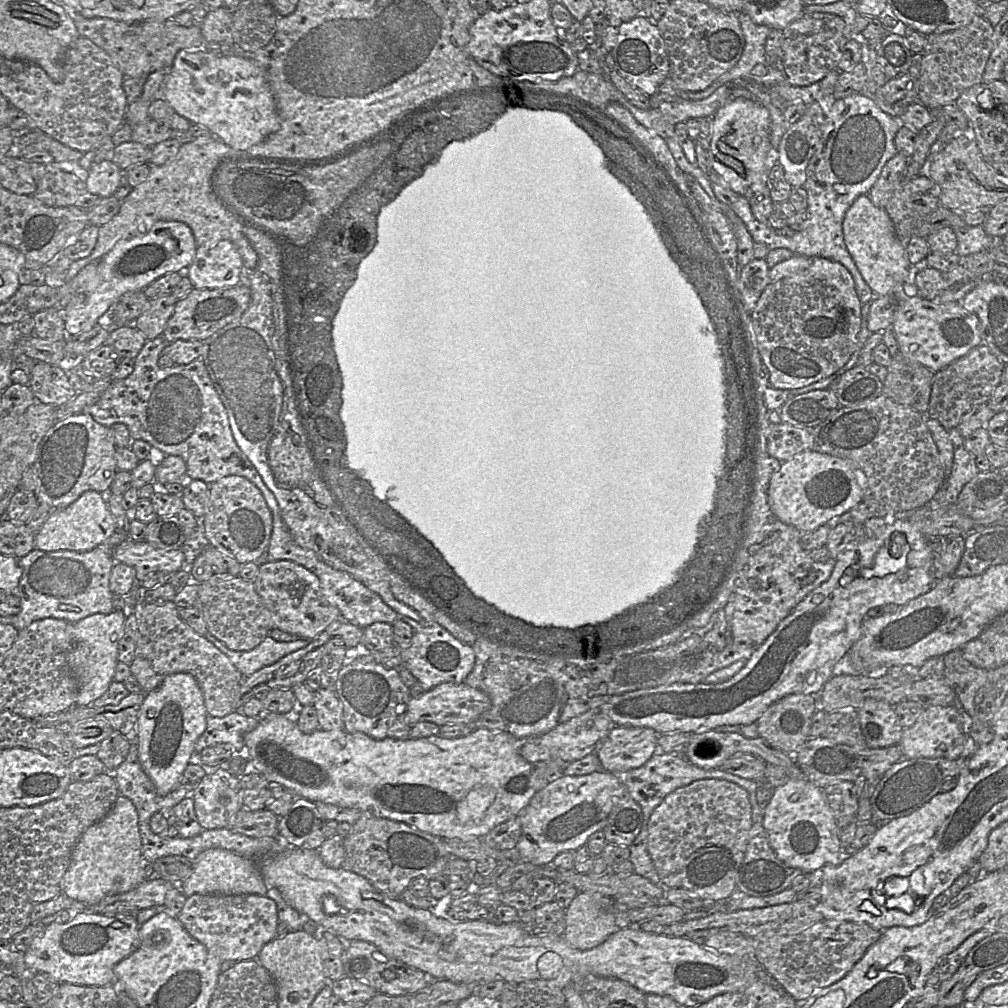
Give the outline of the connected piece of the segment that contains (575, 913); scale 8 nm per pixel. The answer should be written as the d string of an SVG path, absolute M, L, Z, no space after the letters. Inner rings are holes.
M578 892L569 907L565 910L565 929L562 934L564 940L573 948L588 950L606 940L618 928L615 915L611 909L612 898L600 894Z

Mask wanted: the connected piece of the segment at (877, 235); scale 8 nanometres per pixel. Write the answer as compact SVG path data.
M860 195L845 213L842 222L843 238L862 277L875 295L893 295L897 301L891 329L894 332L899 351L914 358L932 372L938 372L972 348L983 343L981 324L976 314L967 311L959 302L937 304L917 296L917 287L907 283L910 262L906 246L898 239L894 224L883 208L875 206L869 196Z

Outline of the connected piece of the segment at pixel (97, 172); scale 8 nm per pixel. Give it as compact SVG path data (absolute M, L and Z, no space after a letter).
M113 161L93 163L88 171L86 186L91 194L106 198L116 192L120 185L122 170Z

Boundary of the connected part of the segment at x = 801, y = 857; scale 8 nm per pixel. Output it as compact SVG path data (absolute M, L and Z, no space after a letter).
M790 777L772 790L762 824L771 848L788 867L813 872L826 865L837 866L843 860L836 819L822 790L804 777Z

